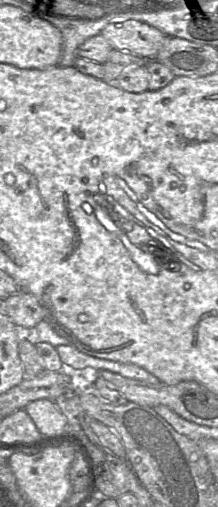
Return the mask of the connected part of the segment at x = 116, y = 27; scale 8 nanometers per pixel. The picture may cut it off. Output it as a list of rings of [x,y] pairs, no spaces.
[[[137,20],[113,22],[100,33],[112,49],[154,60],[166,37],[159,29]]]

